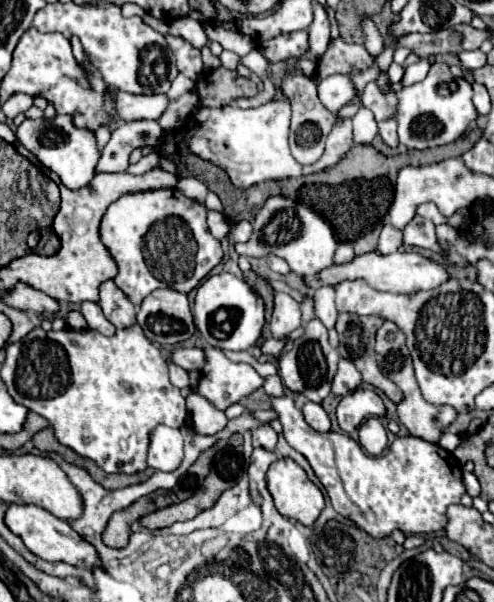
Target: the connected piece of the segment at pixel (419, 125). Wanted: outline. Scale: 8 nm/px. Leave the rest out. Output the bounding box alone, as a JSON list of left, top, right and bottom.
[398,63,478,149]

